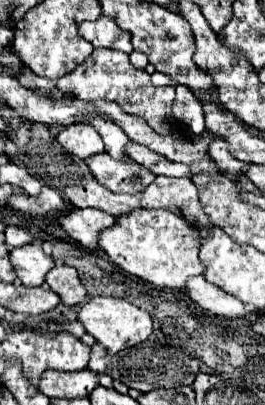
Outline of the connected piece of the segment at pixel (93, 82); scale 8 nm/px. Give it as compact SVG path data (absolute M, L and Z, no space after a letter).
M98 48L90 54L90 58L80 64L74 72L62 76L56 80L56 86L62 92L72 92L76 98L80 100L112 100L116 102L124 112L138 116L142 120L146 120L150 124L152 130L156 130L162 136L168 136L170 132L176 132L174 126L178 126L174 114L172 114L172 104L174 104L174 86L152 86L150 82L150 74L146 70L136 70L130 60L128 54L118 52L118 50L106 50L106 48Z

